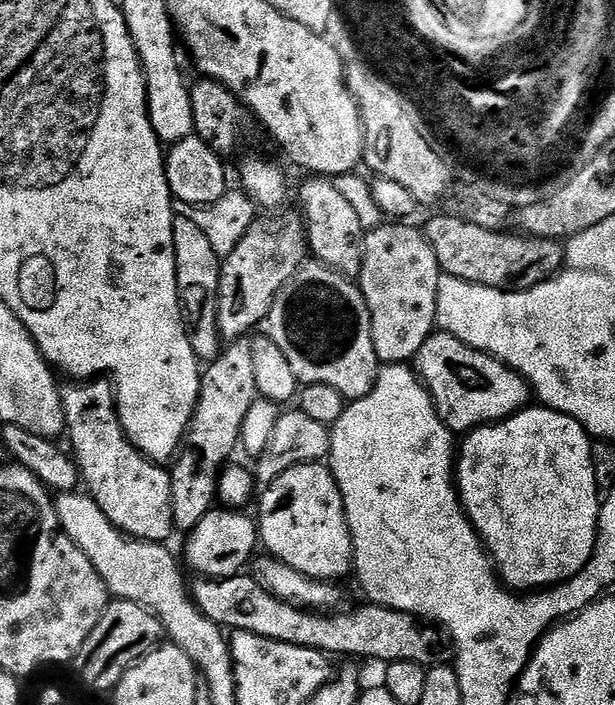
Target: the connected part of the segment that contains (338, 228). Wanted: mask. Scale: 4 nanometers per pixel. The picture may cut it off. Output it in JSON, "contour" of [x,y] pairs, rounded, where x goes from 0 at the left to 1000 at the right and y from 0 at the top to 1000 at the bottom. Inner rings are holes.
{"contour":[[[501,252],[488,267],[488,284],[494,288],[493,311],[501,326],[501,349],[506,362],[522,374],[541,380],[558,391],[579,394],[592,374],[592,336],[595,322],[585,301],[545,267],[533,252]]]}

